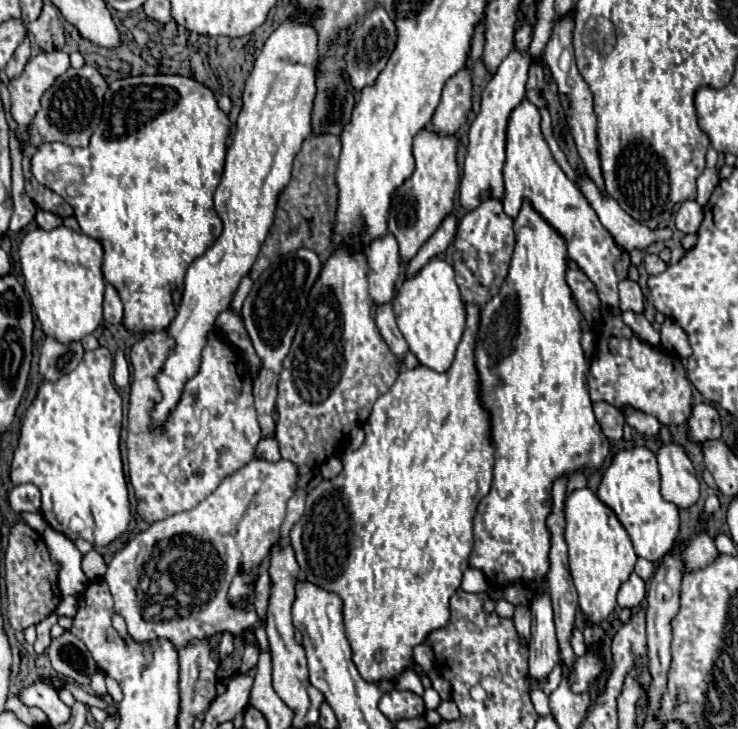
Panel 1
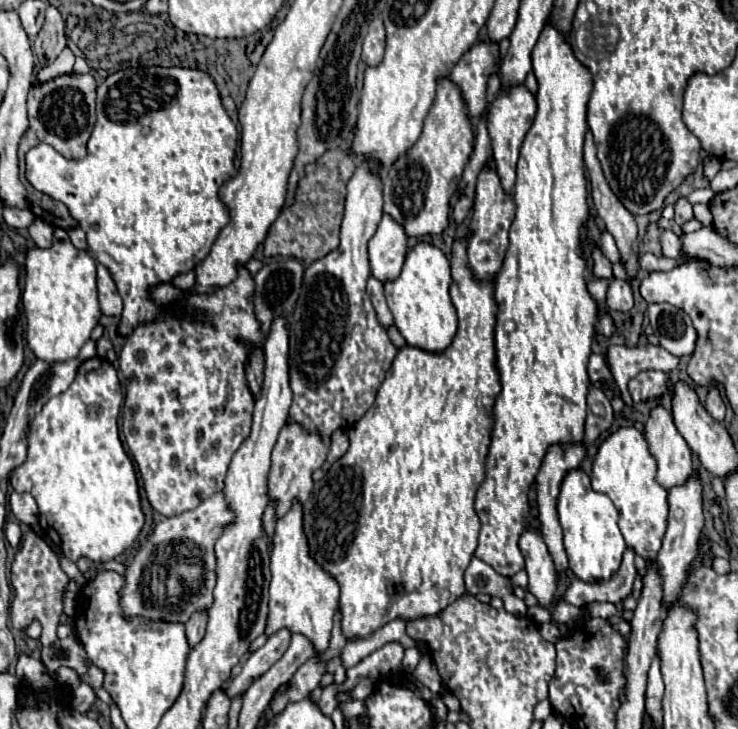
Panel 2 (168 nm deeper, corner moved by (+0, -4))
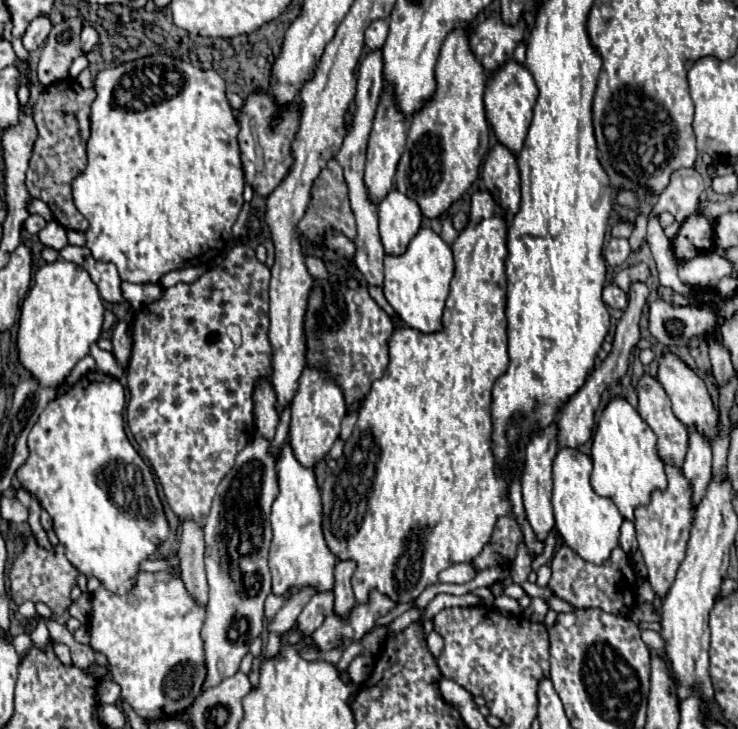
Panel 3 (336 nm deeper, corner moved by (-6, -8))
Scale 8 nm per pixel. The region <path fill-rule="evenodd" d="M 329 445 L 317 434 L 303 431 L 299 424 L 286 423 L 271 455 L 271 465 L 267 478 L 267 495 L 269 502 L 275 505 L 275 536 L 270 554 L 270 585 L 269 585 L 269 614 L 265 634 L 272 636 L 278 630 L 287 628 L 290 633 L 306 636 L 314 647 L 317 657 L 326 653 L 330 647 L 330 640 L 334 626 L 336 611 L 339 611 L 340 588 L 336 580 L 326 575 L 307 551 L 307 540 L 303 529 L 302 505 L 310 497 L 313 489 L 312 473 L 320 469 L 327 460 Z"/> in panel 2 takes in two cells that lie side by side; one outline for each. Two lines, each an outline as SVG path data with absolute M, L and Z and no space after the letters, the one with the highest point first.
M286 423L271 455L271 465L267 478L269 502L275 505L275 520L282 519L294 503L304 504L313 489L312 473L320 469L327 460L329 445L317 434L303 431L299 424Z
M294 503L291 510L275 522L270 554L269 614L265 634L269 637L284 628L290 633L303 634L310 640L315 655L319 657L330 647L334 617L336 611L339 611L340 588L338 582L326 575L309 556L303 529L302 505Z

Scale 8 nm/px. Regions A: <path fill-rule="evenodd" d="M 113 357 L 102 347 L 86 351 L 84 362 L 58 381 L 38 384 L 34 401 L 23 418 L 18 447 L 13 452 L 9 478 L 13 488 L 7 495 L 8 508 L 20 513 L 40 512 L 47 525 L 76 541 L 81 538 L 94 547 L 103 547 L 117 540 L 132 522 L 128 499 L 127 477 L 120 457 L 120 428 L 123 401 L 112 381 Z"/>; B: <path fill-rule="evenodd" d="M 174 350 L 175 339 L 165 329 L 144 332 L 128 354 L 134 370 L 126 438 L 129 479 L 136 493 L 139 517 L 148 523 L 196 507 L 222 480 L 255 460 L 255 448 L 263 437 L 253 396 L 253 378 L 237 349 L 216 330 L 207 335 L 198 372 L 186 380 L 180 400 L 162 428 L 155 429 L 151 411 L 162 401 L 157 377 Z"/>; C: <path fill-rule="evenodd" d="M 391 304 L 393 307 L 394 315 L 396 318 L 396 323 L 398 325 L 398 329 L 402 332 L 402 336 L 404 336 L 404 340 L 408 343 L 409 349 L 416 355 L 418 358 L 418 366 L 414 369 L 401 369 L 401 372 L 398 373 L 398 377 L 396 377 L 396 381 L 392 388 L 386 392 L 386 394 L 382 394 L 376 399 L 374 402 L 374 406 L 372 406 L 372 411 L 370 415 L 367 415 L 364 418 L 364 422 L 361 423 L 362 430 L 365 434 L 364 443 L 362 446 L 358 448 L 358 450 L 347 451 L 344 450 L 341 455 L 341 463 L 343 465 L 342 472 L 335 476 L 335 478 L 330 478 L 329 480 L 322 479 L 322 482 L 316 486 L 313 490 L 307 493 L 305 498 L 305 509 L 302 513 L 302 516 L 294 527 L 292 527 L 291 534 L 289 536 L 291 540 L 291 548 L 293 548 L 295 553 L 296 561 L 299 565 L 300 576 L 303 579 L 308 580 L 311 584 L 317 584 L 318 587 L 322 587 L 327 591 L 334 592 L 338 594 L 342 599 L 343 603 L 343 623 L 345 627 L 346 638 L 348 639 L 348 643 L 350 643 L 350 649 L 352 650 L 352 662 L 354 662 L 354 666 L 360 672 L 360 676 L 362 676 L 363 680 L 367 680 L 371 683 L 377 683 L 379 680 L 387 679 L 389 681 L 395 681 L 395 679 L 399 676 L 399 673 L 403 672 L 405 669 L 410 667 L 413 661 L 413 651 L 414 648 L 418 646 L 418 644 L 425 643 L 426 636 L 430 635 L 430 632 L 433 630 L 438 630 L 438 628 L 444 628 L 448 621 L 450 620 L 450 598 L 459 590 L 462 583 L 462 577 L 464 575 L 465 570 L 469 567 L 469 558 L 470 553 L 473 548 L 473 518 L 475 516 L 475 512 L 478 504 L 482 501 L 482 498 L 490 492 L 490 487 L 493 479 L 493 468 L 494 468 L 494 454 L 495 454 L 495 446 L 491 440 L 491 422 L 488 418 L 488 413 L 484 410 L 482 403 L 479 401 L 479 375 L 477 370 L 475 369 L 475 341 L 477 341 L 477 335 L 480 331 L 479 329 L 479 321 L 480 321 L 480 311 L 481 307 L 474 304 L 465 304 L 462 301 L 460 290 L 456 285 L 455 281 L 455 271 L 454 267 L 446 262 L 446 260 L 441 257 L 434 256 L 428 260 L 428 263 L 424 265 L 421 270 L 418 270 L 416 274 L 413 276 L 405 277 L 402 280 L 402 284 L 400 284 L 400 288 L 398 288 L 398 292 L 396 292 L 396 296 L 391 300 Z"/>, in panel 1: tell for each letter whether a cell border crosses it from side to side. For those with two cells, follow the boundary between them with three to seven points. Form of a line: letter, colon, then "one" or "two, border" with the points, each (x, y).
A: two, border (13, 485), (19, 482), (31, 482), (40, 493), (40, 511)
B: one
C: two, border (465, 304), (465, 325), (449, 366), (444, 371), (435, 371), (422, 363), (418, 363)

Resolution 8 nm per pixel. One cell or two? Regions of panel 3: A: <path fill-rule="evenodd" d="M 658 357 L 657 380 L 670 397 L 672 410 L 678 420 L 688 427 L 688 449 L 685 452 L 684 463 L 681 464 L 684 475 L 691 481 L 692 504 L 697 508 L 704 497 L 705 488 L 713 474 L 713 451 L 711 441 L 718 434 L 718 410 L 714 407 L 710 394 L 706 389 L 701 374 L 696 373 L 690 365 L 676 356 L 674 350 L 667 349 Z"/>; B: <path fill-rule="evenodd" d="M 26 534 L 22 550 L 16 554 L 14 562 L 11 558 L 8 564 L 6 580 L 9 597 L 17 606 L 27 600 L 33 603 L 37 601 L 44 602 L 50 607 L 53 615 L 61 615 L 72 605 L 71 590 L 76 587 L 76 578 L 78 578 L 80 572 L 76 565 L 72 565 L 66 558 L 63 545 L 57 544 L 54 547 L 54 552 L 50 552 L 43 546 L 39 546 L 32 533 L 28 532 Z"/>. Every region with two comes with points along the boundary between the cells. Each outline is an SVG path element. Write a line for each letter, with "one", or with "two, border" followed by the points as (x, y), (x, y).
A: two, border (688, 427), (693, 425), (711, 440)
B: one

